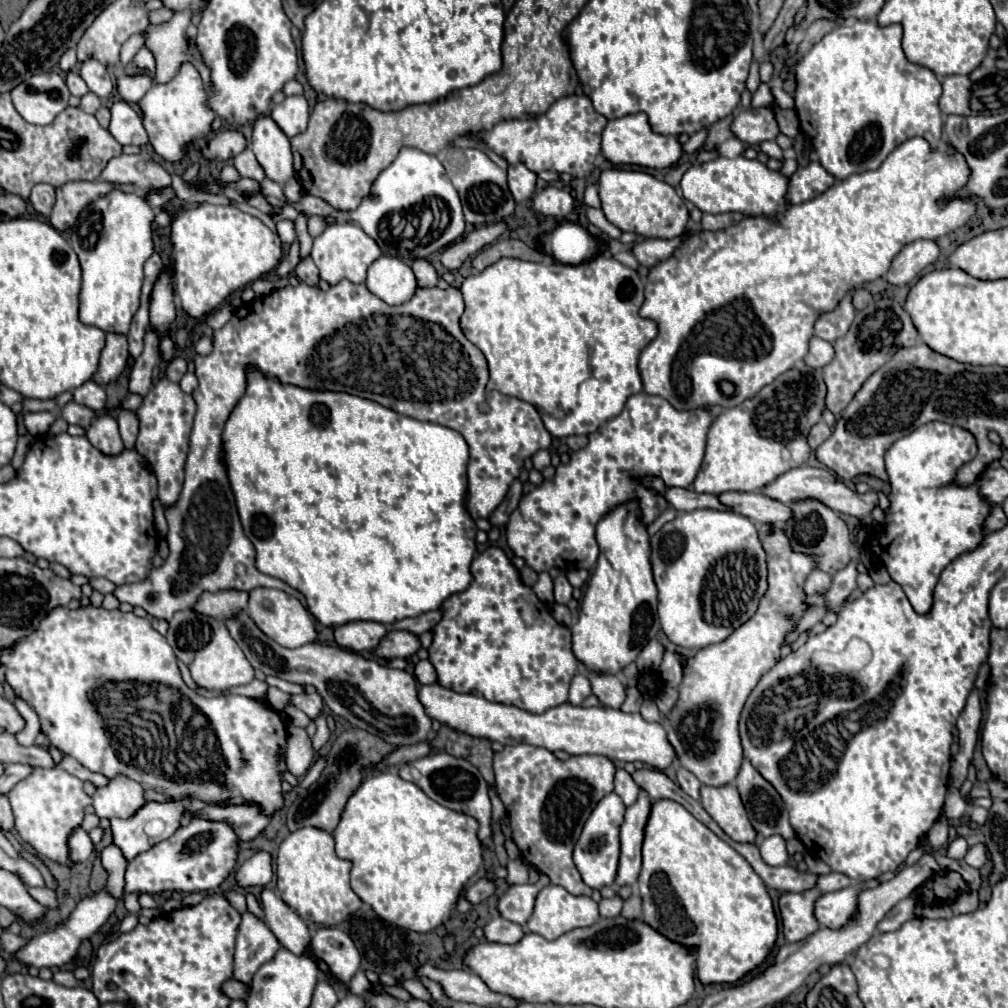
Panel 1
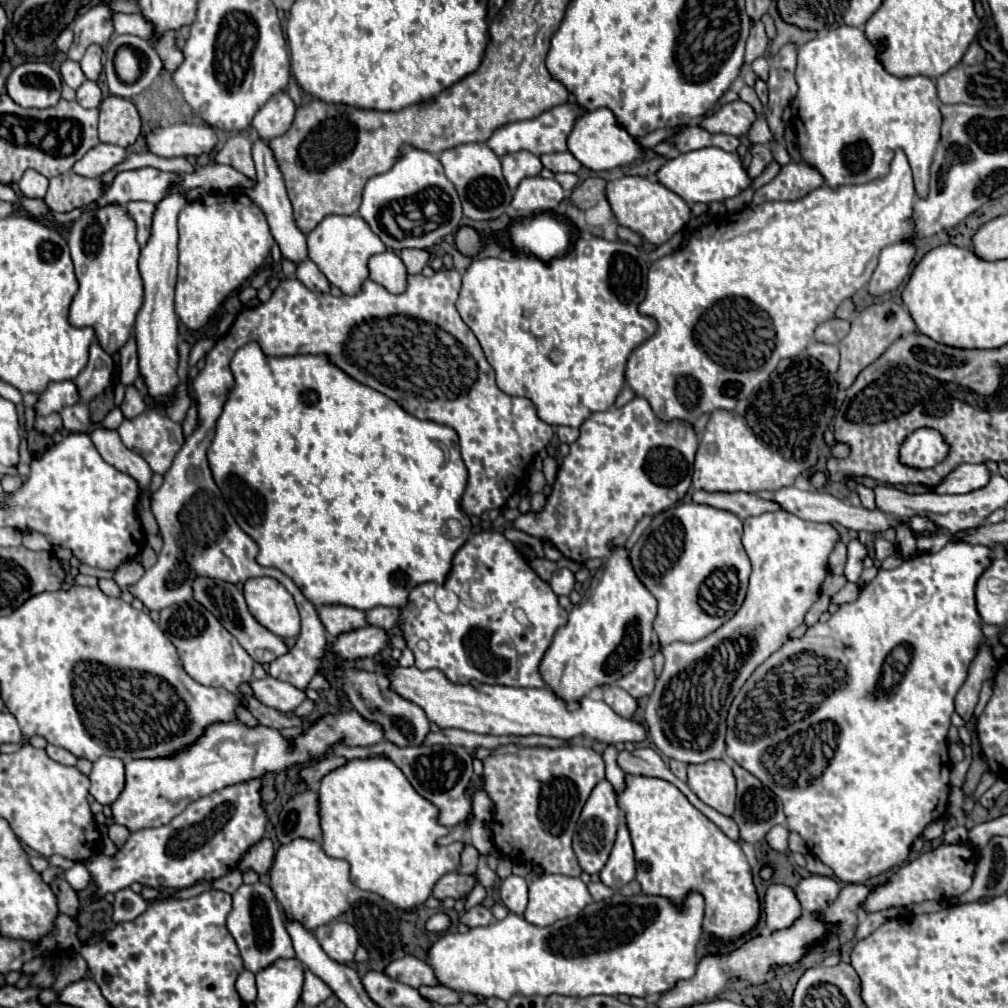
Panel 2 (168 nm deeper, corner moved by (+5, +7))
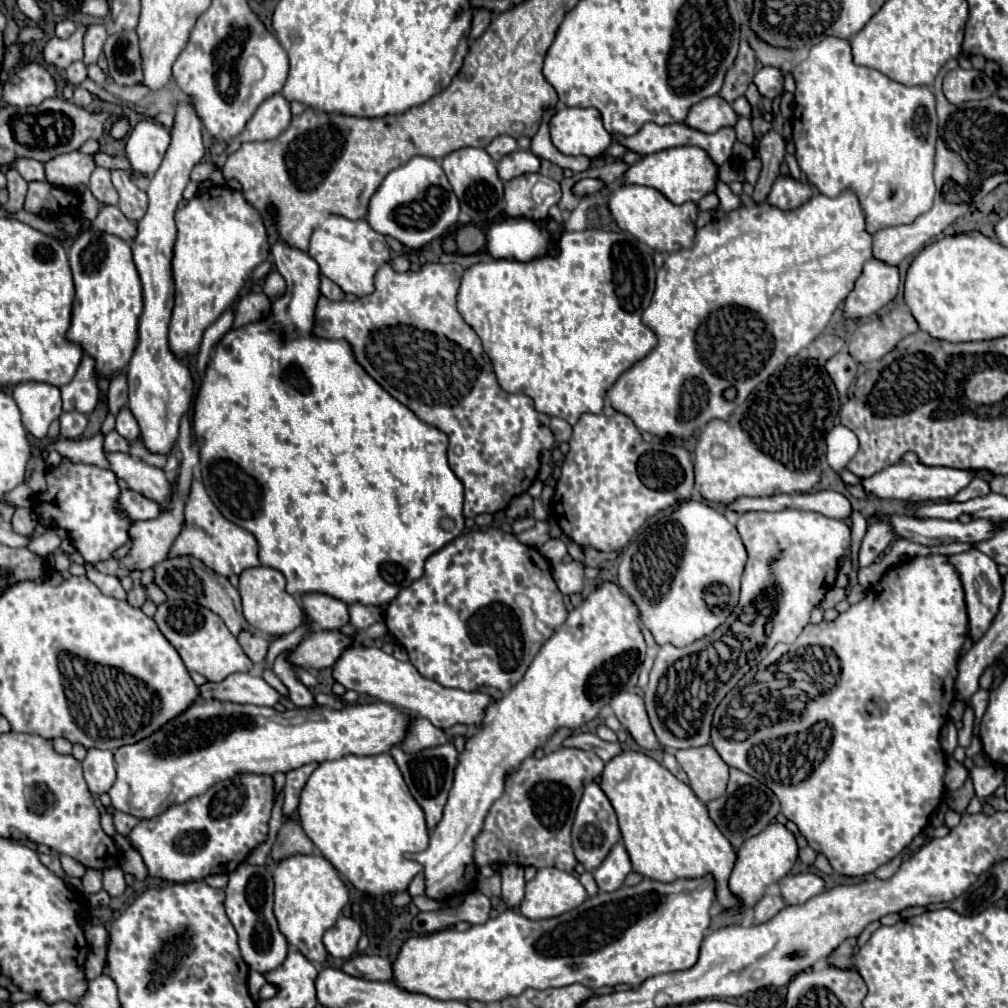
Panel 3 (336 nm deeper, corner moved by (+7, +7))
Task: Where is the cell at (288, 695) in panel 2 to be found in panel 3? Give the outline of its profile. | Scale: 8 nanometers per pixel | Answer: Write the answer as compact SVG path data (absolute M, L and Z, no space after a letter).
M233 673L221 683L203 685L201 697L273 707L281 699L281 693L275 691L271 685L267 685L263 677L251 673Z

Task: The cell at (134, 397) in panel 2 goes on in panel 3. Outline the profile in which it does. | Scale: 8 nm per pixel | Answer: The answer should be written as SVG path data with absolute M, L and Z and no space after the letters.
M123 407L117 415L117 433L123 435L125 439L129 441L135 441L137 435L139 435L139 425L137 425L137 419L133 417L133 413L129 411L129 407Z

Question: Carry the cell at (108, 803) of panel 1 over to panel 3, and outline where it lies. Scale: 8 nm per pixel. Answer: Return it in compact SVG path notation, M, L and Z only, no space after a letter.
M89 749L83 761L83 773L85 773L85 781L91 793L95 795L107 793L117 777L113 753L101 751L101 749Z

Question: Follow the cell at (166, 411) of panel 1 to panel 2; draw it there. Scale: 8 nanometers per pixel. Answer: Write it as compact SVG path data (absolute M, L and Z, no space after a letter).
M145 411L135 421L123 421L117 433L127 449L139 453L161 475L167 473L175 453L183 445L181 425L157 411Z

